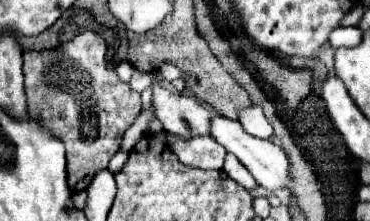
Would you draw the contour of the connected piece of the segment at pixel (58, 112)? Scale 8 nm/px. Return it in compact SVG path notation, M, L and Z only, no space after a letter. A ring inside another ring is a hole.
M83 32L55 50L25 52L23 74L27 106L67 148L69 188L85 190L121 148L125 130L141 112L141 96L121 82L105 60L107 44L97 32Z

